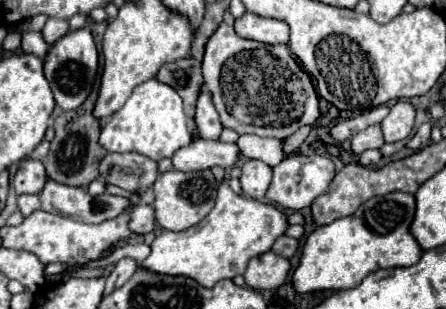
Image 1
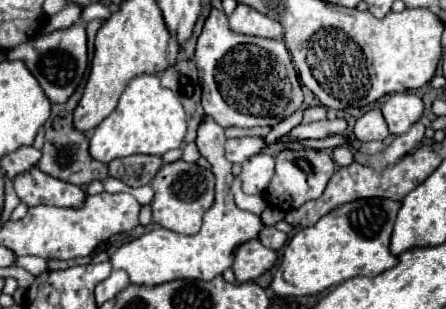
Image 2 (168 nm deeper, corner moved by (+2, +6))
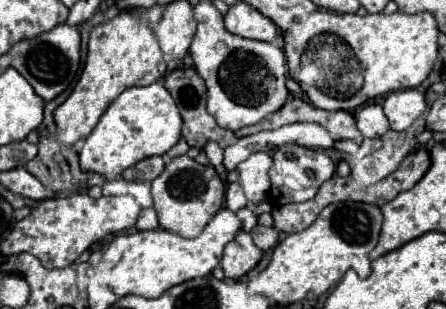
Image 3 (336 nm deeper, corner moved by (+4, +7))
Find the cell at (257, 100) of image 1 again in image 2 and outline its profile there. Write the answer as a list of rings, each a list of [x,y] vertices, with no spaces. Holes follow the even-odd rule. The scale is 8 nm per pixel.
[[[212,9],[204,21],[204,29],[196,43],[194,63],[198,67],[198,75],[202,83],[202,107],[206,115],[210,115],[224,129],[226,127],[256,127],[256,125],[274,127],[278,121],[294,113],[304,101],[304,95],[298,83],[298,73],[292,65],[292,59],[284,41],[234,33],[228,27],[226,13],[222,13],[220,9]]]

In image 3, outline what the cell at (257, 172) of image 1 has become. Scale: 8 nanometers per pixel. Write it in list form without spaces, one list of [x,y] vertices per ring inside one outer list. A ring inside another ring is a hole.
[[[256,152],[248,160],[238,164],[236,170],[240,176],[240,184],[250,204],[258,204],[266,200],[266,194],[270,190],[270,178],[268,178],[270,166],[272,166],[272,158],[266,152]]]

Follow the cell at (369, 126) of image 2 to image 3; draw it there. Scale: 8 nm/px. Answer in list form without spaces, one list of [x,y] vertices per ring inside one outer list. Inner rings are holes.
[[[380,104],[364,106],[356,114],[356,126],[362,132],[362,136],[366,136],[366,138],[380,138],[390,130],[388,120],[386,120]]]

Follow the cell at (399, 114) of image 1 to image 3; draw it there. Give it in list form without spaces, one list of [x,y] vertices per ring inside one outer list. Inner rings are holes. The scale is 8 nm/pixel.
[[[396,90],[384,100],[384,114],[392,130],[406,130],[426,110],[426,100],[420,90]]]

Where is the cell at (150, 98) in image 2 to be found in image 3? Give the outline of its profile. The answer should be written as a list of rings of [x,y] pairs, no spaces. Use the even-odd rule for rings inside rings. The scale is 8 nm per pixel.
[[[154,82],[150,86],[130,86],[108,106],[98,126],[86,138],[84,148],[80,150],[80,166],[82,170],[92,170],[102,174],[106,180],[112,180],[120,176],[122,170],[144,158],[166,154],[178,144],[180,130],[182,116],[162,82]]]

